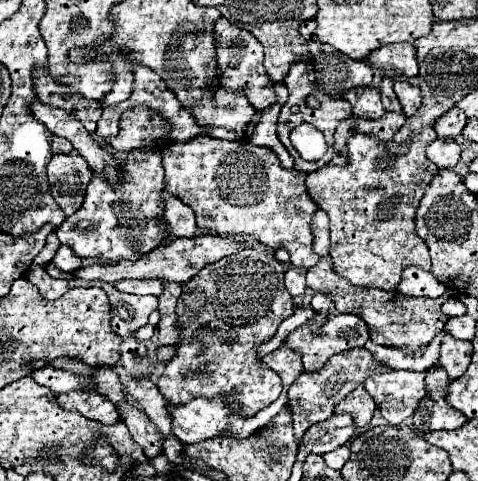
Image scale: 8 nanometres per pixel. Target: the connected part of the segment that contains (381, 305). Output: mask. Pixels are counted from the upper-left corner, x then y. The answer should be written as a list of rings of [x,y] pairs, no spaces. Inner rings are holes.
[[[323,256],[313,268],[307,270],[307,286],[313,288],[315,292],[329,294],[339,312],[351,312],[363,318],[369,326],[369,334],[373,342],[405,350],[407,354],[413,354],[423,346],[427,346],[433,340],[433,336],[443,330],[449,316],[441,312],[441,304],[451,296],[455,296],[447,290],[441,298],[411,298],[405,294],[385,292],[379,288],[357,288],[349,280],[337,276],[331,270],[329,256]]]

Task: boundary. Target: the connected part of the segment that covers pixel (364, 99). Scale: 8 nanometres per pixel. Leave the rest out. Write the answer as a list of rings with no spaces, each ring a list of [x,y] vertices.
[[[357,86],[345,92],[347,102],[353,106],[353,114],[367,118],[367,120],[377,120],[385,114],[385,108],[381,106],[381,94],[377,88],[369,86]]]

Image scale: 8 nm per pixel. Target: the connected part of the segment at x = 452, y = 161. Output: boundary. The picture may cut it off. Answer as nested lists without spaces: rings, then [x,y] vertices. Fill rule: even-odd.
[[[437,138],[427,146],[427,158],[437,168],[453,168],[459,162],[459,144],[453,138]]]

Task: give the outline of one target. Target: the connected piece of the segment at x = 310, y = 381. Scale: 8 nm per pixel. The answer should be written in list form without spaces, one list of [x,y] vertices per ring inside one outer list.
[[[353,348],[353,350],[341,352],[337,356],[331,356],[325,362],[325,366],[313,374],[303,372],[289,388],[289,408],[293,414],[295,438],[301,440],[303,434],[307,432],[307,428],[321,422],[321,420],[327,420],[333,414],[335,404],[339,400],[343,400],[353,388],[363,384],[369,376],[373,376],[377,372],[385,372],[385,370],[389,370],[389,366],[381,366],[381,362],[377,362],[369,350]]]

